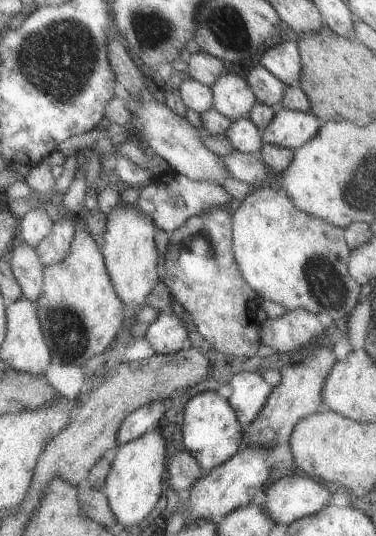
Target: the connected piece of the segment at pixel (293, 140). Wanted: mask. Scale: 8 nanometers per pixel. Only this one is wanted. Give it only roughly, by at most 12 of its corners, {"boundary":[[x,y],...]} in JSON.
{"boundary":[[278,108],[261,141],[294,151],[323,123],[310,112]]}

